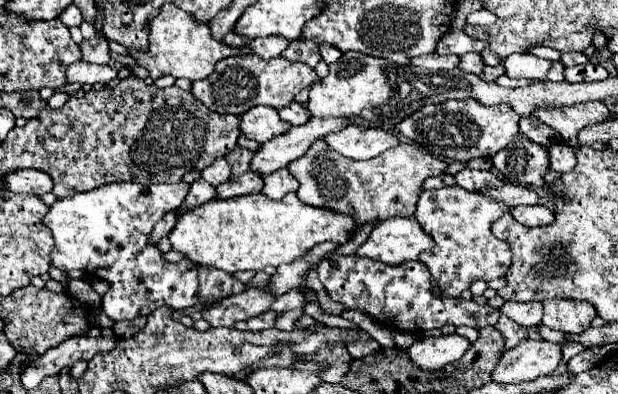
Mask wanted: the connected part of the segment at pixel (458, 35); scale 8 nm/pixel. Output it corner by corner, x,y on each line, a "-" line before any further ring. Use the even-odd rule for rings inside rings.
449,28
449,34
445,34
445,38
441,38
441,42
437,44
437,54
463,56
467,52
483,52
485,46
487,46
485,40
471,38
459,28

